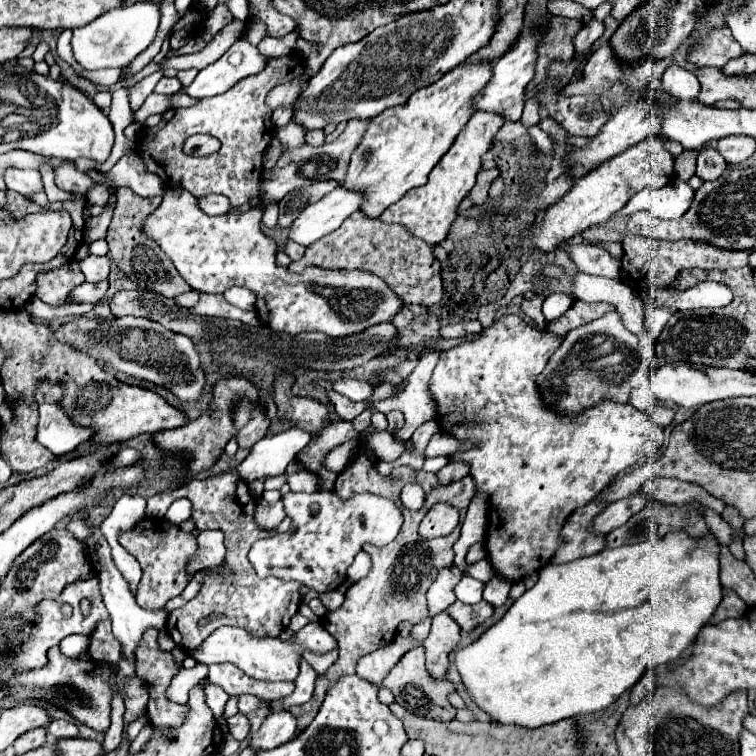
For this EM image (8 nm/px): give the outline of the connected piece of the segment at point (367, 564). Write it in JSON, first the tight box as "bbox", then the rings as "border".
{"bbox":[348,550,372,582],"border":[[[360,550],[360,552],[356,554],[356,558],[354,558],[354,562],[352,562],[350,568],[348,568],[348,578],[350,578],[352,582],[358,582],[360,578],[364,578],[364,576],[370,572],[370,568],[372,568],[370,554],[368,554],[366,550]]]}

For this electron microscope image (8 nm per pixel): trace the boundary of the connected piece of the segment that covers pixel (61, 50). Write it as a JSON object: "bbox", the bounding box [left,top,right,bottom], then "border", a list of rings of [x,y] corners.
{"bbox":[57,29,84,75],"border":[[[65,29],[59,36],[58,40],[57,40],[57,55],[64,60],[65,62],[67,62],[70,66],[72,66],[76,72],[79,75],[82,75],[84,69],[82,68],[82,66],[75,60],[73,53],[72,53],[72,49],[71,49],[71,45],[70,45],[70,41],[72,38],[72,30],[71,29]]]}

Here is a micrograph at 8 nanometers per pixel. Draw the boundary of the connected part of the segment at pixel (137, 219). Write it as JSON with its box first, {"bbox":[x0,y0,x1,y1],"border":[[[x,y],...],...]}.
{"bbox":[106,188,190,298],"border":[[[118,188],[116,190],[116,208],[114,208],[114,216],[110,222],[110,228],[106,232],[106,242],[110,248],[110,258],[112,262],[140,288],[144,290],[154,290],[158,294],[164,294],[166,298],[176,298],[178,294],[190,292],[190,284],[178,274],[178,270],[174,268],[172,260],[162,254],[160,246],[156,242],[150,242],[150,238],[146,238],[140,228],[142,228],[142,218],[146,218],[146,214],[150,214],[150,210],[156,210],[162,202],[162,196],[154,196],[154,198],[142,198],[138,194],[134,194],[130,188]]]}

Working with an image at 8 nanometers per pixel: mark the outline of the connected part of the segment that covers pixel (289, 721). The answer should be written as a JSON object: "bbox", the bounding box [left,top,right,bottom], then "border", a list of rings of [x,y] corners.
{"bbox":[250,710,296,750],"border":[[[282,710],[266,716],[260,730],[250,738],[250,744],[260,750],[272,750],[282,742],[290,742],[292,738],[296,738],[296,734],[296,716],[288,710]]]}

